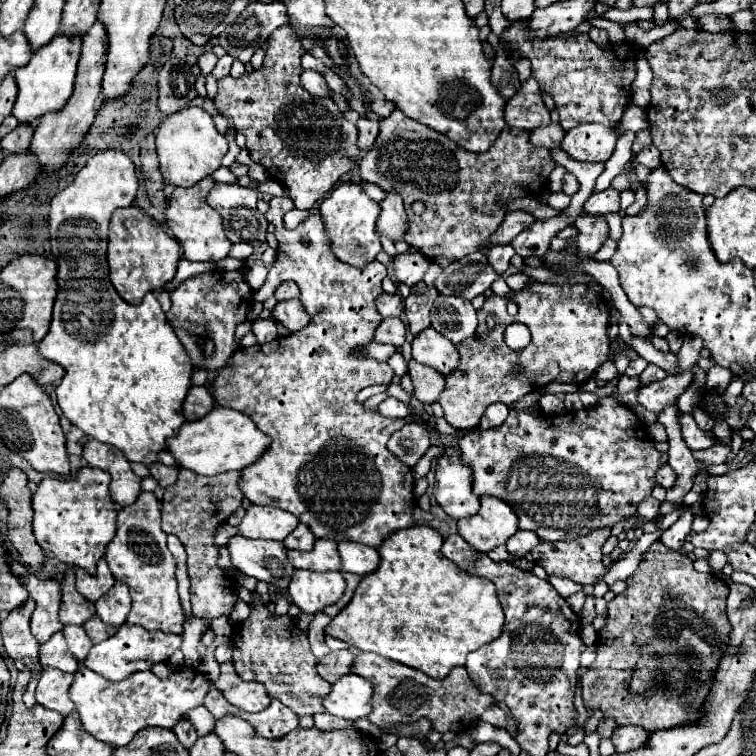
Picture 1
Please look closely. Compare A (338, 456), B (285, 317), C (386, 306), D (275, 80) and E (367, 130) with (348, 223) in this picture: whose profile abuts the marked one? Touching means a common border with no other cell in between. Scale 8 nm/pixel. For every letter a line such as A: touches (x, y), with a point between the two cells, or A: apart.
A: touches (333, 251)
B: apart
C: apart
D: touches (327, 194)
E: apart

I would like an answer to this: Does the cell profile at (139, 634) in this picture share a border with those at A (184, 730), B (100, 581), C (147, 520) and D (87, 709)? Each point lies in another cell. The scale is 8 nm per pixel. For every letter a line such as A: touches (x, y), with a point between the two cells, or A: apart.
A: apart
B: apart
C: touches (152, 630)
D: touches (112, 680)

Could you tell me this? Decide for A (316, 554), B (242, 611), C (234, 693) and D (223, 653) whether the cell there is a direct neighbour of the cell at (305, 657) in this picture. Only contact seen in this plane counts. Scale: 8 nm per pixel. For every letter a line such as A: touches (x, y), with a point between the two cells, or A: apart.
A: apart
B: touches (245, 619)
C: touches (250, 681)
D: touches (232, 650)

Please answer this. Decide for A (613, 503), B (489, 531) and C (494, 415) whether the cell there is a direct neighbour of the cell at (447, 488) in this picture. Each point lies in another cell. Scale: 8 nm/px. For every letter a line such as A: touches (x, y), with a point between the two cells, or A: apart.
A: touches (472, 479)
B: touches (473, 514)
C: apart

